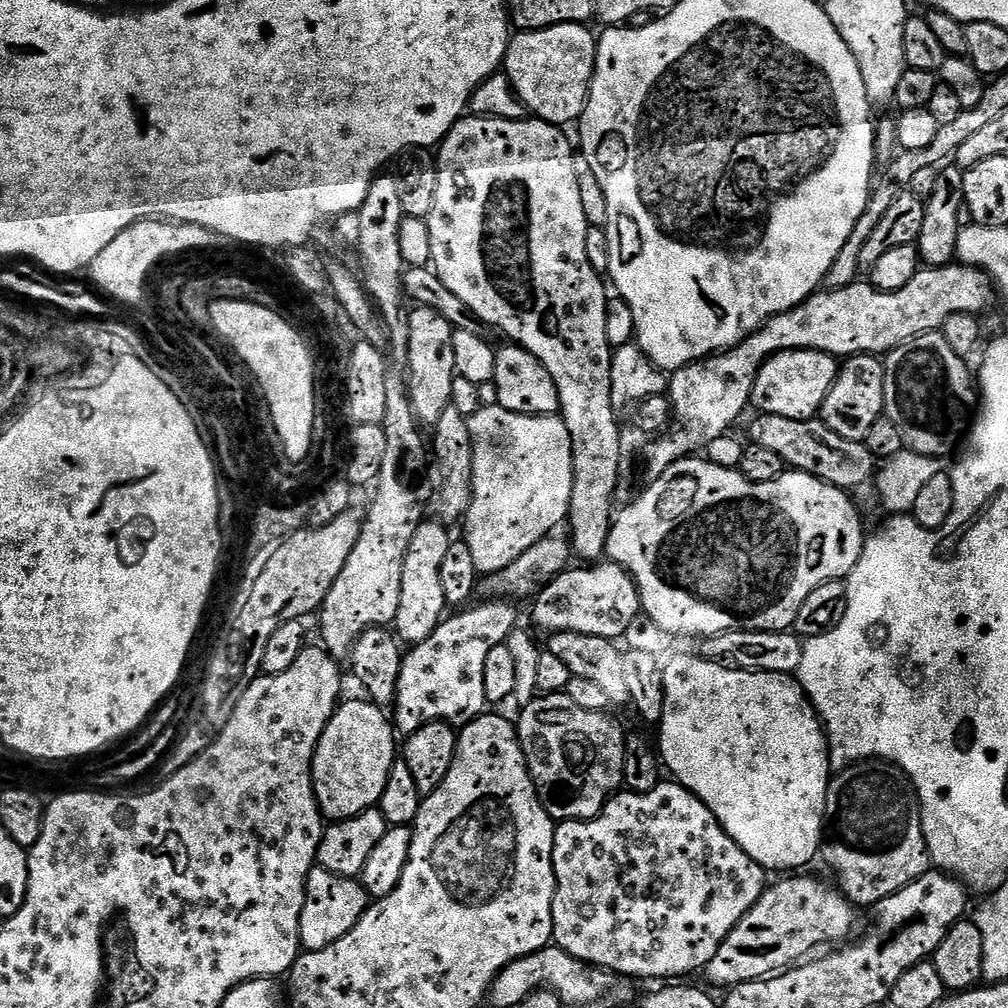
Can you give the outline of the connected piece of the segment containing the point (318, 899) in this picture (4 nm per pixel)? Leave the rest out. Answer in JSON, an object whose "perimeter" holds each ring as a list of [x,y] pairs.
{"perimeter":[[[316,866],[306,882],[306,898],[302,906],[300,919],[300,942],[307,951],[322,950],[338,938],[350,934],[354,926],[368,909],[370,897],[359,879],[350,876],[339,876],[330,870]]]}

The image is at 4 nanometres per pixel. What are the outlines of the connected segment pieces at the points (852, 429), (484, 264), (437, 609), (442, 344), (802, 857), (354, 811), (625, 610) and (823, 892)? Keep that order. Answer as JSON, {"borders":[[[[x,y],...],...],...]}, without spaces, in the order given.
{"borders":[[[[876,354],[847,357],[839,365],[834,386],[830,388],[824,399],[822,419],[834,434],[842,434],[842,438],[862,440],[870,434],[870,426],[878,422],[884,415],[884,360]]],[[[468,114],[468,115],[465,115],[465,116],[464,116],[464,117],[463,117],[463,118],[462,118],[462,119],[460,119],[460,120],[459,120],[459,121],[458,121],[458,123],[456,123],[456,124],[455,124],[455,125],[454,125],[454,126],[453,126],[453,128],[451,128],[451,129],[450,129],[450,130],[449,130],[449,132],[447,132],[447,134],[446,134],[446,135],[445,135],[445,136],[444,136],[444,139],[443,139],[443,140],[441,140],[441,141],[440,141],[440,143],[439,143],[439,145],[438,145],[438,151],[437,151],[437,152],[436,152],[436,153],[435,153],[435,157],[436,157],[436,173],[437,173],[437,174],[438,174],[438,187],[436,187],[436,189],[435,189],[435,190],[434,190],[434,206],[433,206],[433,208],[432,208],[432,209],[431,209],[431,210],[430,210],[430,214],[429,214],[429,215],[428,215],[428,218],[427,218],[427,222],[428,222],[428,229],[429,229],[429,230],[430,230],[430,254],[431,254],[431,255],[432,255],[432,263],[431,263],[431,267],[432,267],[432,268],[433,268],[433,269],[434,269],[434,271],[435,271],[435,272],[436,272],[436,273],[437,273],[437,274],[438,274],[438,278],[442,278],[442,286],[446,286],[446,290],[450,290],[450,294],[458,294],[458,298],[462,298],[462,302],[466,302],[466,306],[470,306],[470,310],[474,310],[474,314],[475,314],[475,315],[476,315],[476,316],[477,316],[477,317],[478,317],[478,319],[479,319],[479,320],[484,320],[484,321],[486,321],[486,323],[488,323],[488,325],[490,325],[490,326],[491,326],[491,328],[495,328],[495,329],[496,329],[496,331],[497,331],[497,333],[500,333],[500,334],[503,334],[503,335],[504,335],[504,332],[505,332],[505,334],[506,334],[506,335],[508,335],[508,336],[509,336],[509,338],[510,338],[510,339],[512,339],[512,340],[509,340],[509,341],[511,341],[511,343],[512,343],[512,344],[513,344],[513,345],[516,345],[516,346],[519,346],[519,347],[521,347],[521,348],[525,348],[525,349],[526,349],[526,351],[528,351],[528,352],[529,352],[529,353],[530,353],[530,354],[534,354],[534,358],[538,358],[538,362],[542,362],[542,366],[546,366],[546,370],[547,370],[547,371],[548,371],[548,373],[549,373],[549,374],[550,374],[550,378],[554,378],[554,386],[558,386],[558,394],[559,394],[559,395],[560,395],[560,410],[559,410],[559,415],[560,415],[560,416],[561,416],[561,417],[562,417],[562,419],[563,419],[563,422],[564,422],[564,425],[565,425],[565,426],[566,426],[566,430],[567,430],[567,431],[568,431],[568,433],[569,433],[569,434],[570,434],[570,442],[571,442],[571,443],[572,443],[572,497],[571,497],[571,498],[570,498],[570,506],[569,506],[569,507],[568,507],[568,518],[567,518],[567,523],[568,523],[568,524],[569,524],[569,525],[571,525],[571,524],[572,524],[572,528],[571,528],[571,527],[570,527],[570,543],[571,543],[571,545],[572,545],[572,551],[573,551],[573,553],[575,553],[575,555],[576,555],[576,556],[577,556],[577,557],[579,557],[579,556],[581,556],[581,558],[582,558],[582,559],[584,559],[584,560],[581,560],[581,561],[584,561],[584,562],[596,562],[596,561],[599,561],[599,560],[600,560],[600,559],[601,559],[601,557],[603,557],[603,556],[604,556],[604,555],[605,555],[605,553],[607,553],[607,550],[608,550],[608,535],[609,535],[609,534],[610,534],[610,530],[611,530],[611,529],[612,529],[612,521],[613,521],[613,519],[614,519],[614,507],[613,507],[613,508],[612,508],[612,499],[614,499],[614,498],[615,498],[615,496],[616,496],[616,487],[618,487],[618,486],[619,486],[619,484],[620,484],[620,424],[619,424],[619,422],[618,422],[618,421],[616,421],[616,411],[618,411],[618,408],[617,408],[617,405],[616,405],[616,404],[615,404],[615,403],[614,403],[614,401],[613,401],[613,398],[612,398],[612,354],[613,354],[613,351],[614,351],[614,349],[613,349],[613,347],[612,347],[612,345],[611,345],[611,344],[609,344],[609,343],[608,343],[608,339],[607,339],[607,338],[606,338],[606,310],[607,310],[607,309],[608,309],[608,301],[609,301],[609,299],[610,299],[610,292],[609,292],[609,289],[608,289],[608,288],[607,288],[607,287],[606,287],[606,284],[605,284],[605,288],[606,288],[606,289],[604,289],[604,284],[603,284],[603,282],[602,282],[602,281],[600,281],[600,280],[603,280],[603,279],[602,279],[602,276],[601,276],[601,273],[598,273],[598,272],[596,272],[596,271],[595,271],[595,270],[594,270],[594,266],[590,266],[590,258],[586,258],[586,234],[587,234],[587,233],[588,233],[588,229],[589,229],[589,227],[590,227],[590,225],[589,225],[589,223],[588,223],[588,219],[587,219],[587,218],[586,218],[586,213],[585,213],[585,212],[583,212],[583,210],[582,210],[582,194],[578,194],[578,178],[577,178],[577,177],[576,177],[576,176],[575,176],[575,174],[574,174],[574,162],[575,162],[575,161],[576,161],[576,156],[575,156],[575,155],[574,155],[574,144],[573,144],[573,141],[572,141],[572,144],[571,144],[571,142],[570,142],[570,141],[568,141],[568,140],[567,140],[567,138],[566,138],[566,137],[564,137],[564,132],[565,132],[565,129],[564,129],[564,128],[563,128],[563,127],[560,127],[560,126],[557,126],[557,125],[554,125],[554,124],[547,124],[547,123],[546,123],[546,122],[545,122],[545,121],[544,121],[544,120],[538,120],[538,119],[535,119],[535,118],[525,118],[525,119],[523,119],[523,120],[490,120],[490,119],[488,119],[488,117],[487,117],[487,116],[473,116],[473,115],[471,115],[471,114]]],[[[428,518],[418,526],[418,531],[414,533],[414,538],[410,541],[410,550],[406,554],[406,562],[402,566],[402,602],[398,606],[398,614],[394,621],[395,635],[405,645],[421,644],[423,640],[430,638],[430,634],[434,634],[440,621],[445,619],[446,611],[444,612],[444,608],[449,607],[449,602],[442,590],[442,561],[445,560],[446,550],[450,550],[453,542],[453,537],[448,536],[448,532],[449,529],[439,520]]],[[[413,307],[409,311],[408,321],[410,322],[410,346],[406,365],[408,397],[416,419],[421,425],[434,426],[452,403],[452,391],[457,378],[454,366],[454,329],[452,324],[446,322],[446,318],[442,318],[442,314],[433,308]]],[[[693,654],[693,656],[676,656],[672,661],[667,661],[664,664],[664,681],[666,682],[666,702],[664,703],[664,719],[660,721],[658,725],[658,731],[660,731],[660,744],[658,740],[658,755],[662,761],[663,767],[668,768],[673,772],[675,783],[680,784],[688,792],[692,792],[696,797],[699,798],[703,804],[709,810],[716,815],[718,822],[726,830],[726,834],[730,838],[734,838],[734,842],[738,842],[738,846],[742,846],[742,850],[746,854],[750,854],[750,858],[754,862],[758,862],[761,868],[767,870],[769,873],[780,872],[776,874],[788,874],[793,870],[804,870],[808,863],[812,859],[817,859],[818,853],[822,848],[822,841],[824,839],[824,826],[825,818],[824,811],[826,810],[826,798],[828,797],[828,782],[830,777],[833,775],[834,769],[832,763],[828,760],[828,737],[824,734],[824,725],[820,723],[820,715],[816,712],[816,707],[813,706],[808,700],[808,696],[804,693],[804,687],[800,685],[799,679],[793,678],[791,675],[783,672],[744,672],[741,668],[729,668],[723,663],[715,660],[706,660],[699,654]]],[[[361,698],[341,703],[330,718],[312,759],[316,800],[329,821],[348,820],[379,805],[392,763],[398,759],[398,736],[384,716],[385,709]]],[[[596,562],[591,566],[580,566],[584,568],[569,567],[560,575],[549,580],[541,587],[535,597],[536,605],[532,608],[532,620],[544,631],[544,634],[553,632],[577,632],[583,636],[597,636],[607,640],[619,641],[632,628],[636,615],[641,615],[640,592],[628,569],[620,564],[611,562]]],[[[792,874],[777,879],[780,881],[773,888],[765,887],[756,905],[730,930],[718,954],[708,964],[709,985],[717,984],[724,990],[742,982],[763,980],[803,961],[812,954],[807,952],[827,940],[832,946],[840,946],[849,939],[847,936],[856,928],[857,905],[851,904],[839,887],[827,888],[822,881],[804,875],[808,874]]]]}

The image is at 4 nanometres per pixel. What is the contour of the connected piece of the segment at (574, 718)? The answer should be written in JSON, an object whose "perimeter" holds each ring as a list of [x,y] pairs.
{"perimeter":[[[564,692],[537,695],[536,699],[532,700],[529,704],[523,705],[519,711],[518,735],[520,737],[520,745],[522,746],[524,757],[528,763],[528,773],[532,776],[532,784],[536,788],[536,795],[540,797],[540,802],[544,805],[545,810],[548,811],[549,816],[556,822],[562,820],[592,820],[604,809],[605,804],[608,803],[613,793],[624,784],[624,742],[626,732],[623,732],[623,730],[611,720],[611,715],[595,712],[594,710],[582,710],[582,706],[570,702],[570,698]]]}

